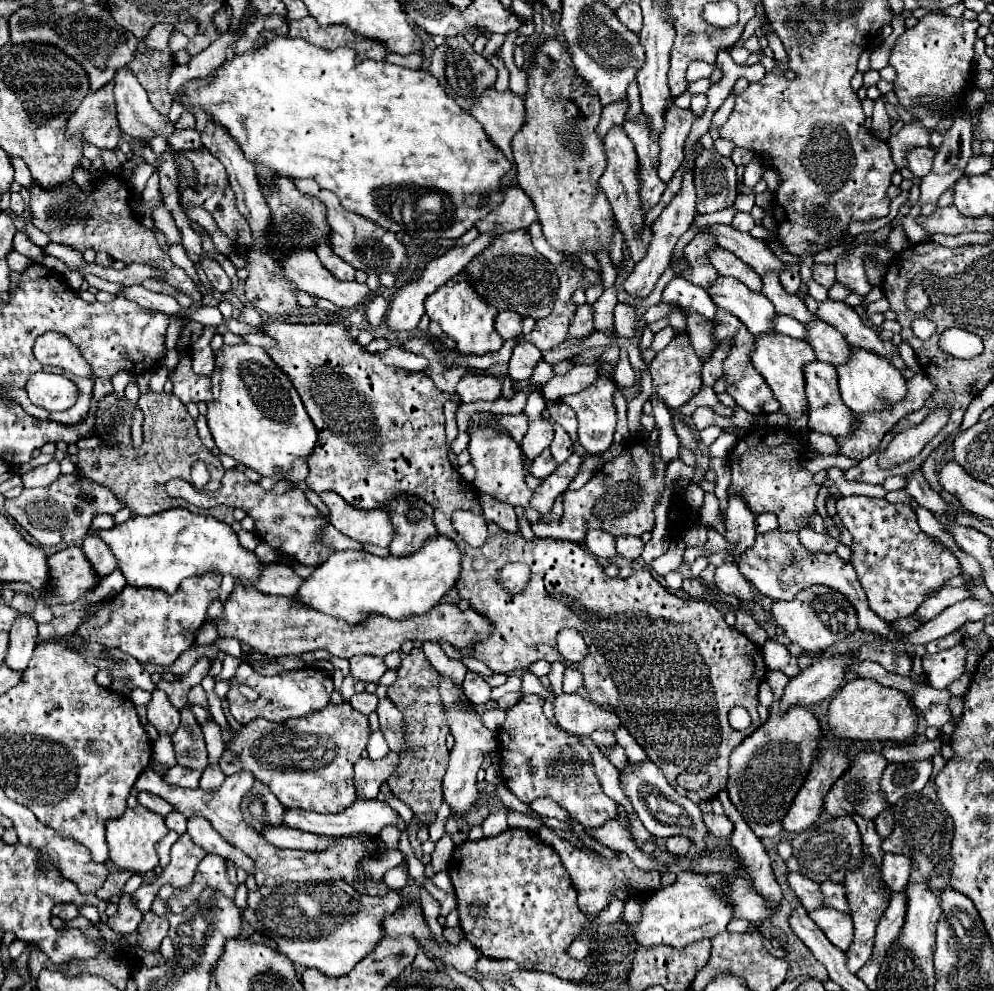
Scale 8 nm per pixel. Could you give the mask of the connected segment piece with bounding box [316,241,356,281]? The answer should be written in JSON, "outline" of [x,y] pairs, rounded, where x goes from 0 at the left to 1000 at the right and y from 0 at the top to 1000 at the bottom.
{"outline":[[[322,243],[320,249],[318,249],[318,255],[324,263],[324,267],[342,284],[354,284],[356,282],[356,275],[358,271],[354,267],[348,267],[348,263],[344,263],[334,251],[332,247],[328,247],[328,243]]]}

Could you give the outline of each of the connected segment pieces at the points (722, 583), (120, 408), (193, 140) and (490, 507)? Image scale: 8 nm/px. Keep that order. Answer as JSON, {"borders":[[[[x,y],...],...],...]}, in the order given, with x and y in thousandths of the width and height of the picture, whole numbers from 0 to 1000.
{"borders":[[[[724,570],[720,574],[720,586],[718,588],[726,598],[738,600],[744,606],[757,606],[759,604],[757,590],[746,582],[746,578],[742,576],[740,570]]],[[[147,395],[141,397],[139,403],[139,413],[145,419],[143,427],[143,449],[137,453],[133,449],[133,411],[127,407],[127,401],[119,401],[117,397],[109,397],[101,403],[99,413],[97,413],[97,427],[93,433],[95,441],[103,443],[103,449],[97,453],[82,453],[78,457],[78,473],[82,479],[89,483],[109,491],[111,495],[117,497],[121,506],[127,508],[129,514],[135,516],[135,520],[155,520],[161,516],[169,516],[175,512],[187,512],[193,518],[207,518],[211,522],[217,522],[219,526],[233,530],[233,512],[229,510],[219,510],[213,514],[201,514],[193,512],[191,508],[183,504],[173,504],[167,497],[167,487],[175,481],[189,483],[191,481],[191,471],[195,465],[205,465],[209,475],[211,475],[211,485],[207,487],[205,493],[217,495],[221,491],[221,483],[225,481],[225,471],[217,459],[213,459],[201,445],[197,437],[195,423],[187,415],[185,407],[175,401],[175,397],[167,395]]],[[[185,130],[185,132],[175,132],[169,138],[169,146],[173,146],[173,150],[177,152],[189,152],[189,150],[203,150],[203,142],[201,136],[193,130]]],[[[483,497],[483,510],[487,514],[489,526],[499,528],[507,536],[521,538],[521,526],[519,526],[519,518],[517,518],[515,510],[509,510],[489,497]]]]}

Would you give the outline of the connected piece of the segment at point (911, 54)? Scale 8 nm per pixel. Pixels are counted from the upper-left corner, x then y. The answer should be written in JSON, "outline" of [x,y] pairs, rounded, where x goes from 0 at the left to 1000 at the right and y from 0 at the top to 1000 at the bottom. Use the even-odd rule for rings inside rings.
{"outline":[[[938,15],[926,19],[918,29],[909,31],[895,51],[895,66],[901,70],[903,78],[899,84],[899,92],[905,104],[915,110],[920,108],[920,100],[926,96],[954,98],[954,96],[970,96],[976,86],[978,76],[978,60],[984,21],[962,19],[954,15]]]}

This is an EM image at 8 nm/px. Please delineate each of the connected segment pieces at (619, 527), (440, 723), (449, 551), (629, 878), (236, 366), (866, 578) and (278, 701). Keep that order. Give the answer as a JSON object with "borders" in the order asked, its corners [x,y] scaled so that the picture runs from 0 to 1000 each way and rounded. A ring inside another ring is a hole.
{"borders":[[[[636,443],[628,449],[630,451],[626,453],[626,457],[614,463],[610,469],[606,469],[586,493],[567,495],[567,520],[563,522],[563,526],[543,526],[535,530],[539,542],[555,542],[586,548],[590,534],[608,534],[618,542],[644,542],[646,538],[658,534],[658,512],[670,491],[668,479],[672,467],[666,465],[662,449],[658,449],[658,453],[652,453],[652,447],[648,443]],[[646,481],[650,481],[650,485],[646,485]]],[[[414,655],[412,659],[404,659],[404,671],[400,675],[400,685],[390,693],[390,703],[404,719],[404,730],[408,732],[408,748],[412,748],[412,756],[402,760],[400,776],[392,782],[390,794],[396,802],[400,802],[416,822],[439,820],[445,812],[445,784],[451,772],[451,754],[449,744],[453,742],[449,717],[445,703],[441,699],[443,679],[433,671],[425,655]]],[[[435,542],[429,546],[429,550],[410,562],[378,562],[368,556],[338,556],[328,568],[320,570],[314,580],[304,588],[300,598],[296,600],[296,608],[304,608],[308,613],[316,613],[318,617],[332,619],[334,623],[340,623],[348,627],[352,633],[366,631],[372,621],[386,621],[390,625],[408,625],[414,621],[425,621],[433,617],[445,600],[451,598],[459,590],[459,584],[463,580],[463,556],[457,546],[449,542]]],[[[543,835],[539,841],[541,841],[541,845],[545,845],[545,849],[549,849],[553,855],[557,855],[563,861],[565,873],[571,879],[571,883],[575,887],[575,893],[577,893],[577,897],[581,901],[581,915],[586,917],[588,923],[600,923],[600,921],[604,921],[618,905],[622,905],[626,909],[636,907],[636,905],[638,907],[646,907],[650,903],[660,901],[666,895],[662,879],[658,879],[658,881],[646,881],[646,877],[642,877],[634,869],[634,865],[630,865],[630,861],[622,859],[620,867],[612,867],[608,863],[592,861],[590,857],[577,855],[573,849],[561,845],[551,835]]],[[[243,346],[219,352],[213,399],[215,403],[209,407],[207,423],[217,451],[264,481],[274,481],[276,477],[288,479],[296,463],[310,463],[316,455],[320,437],[302,399],[264,350]]],[[[857,499],[843,504],[841,516],[859,542],[857,572],[871,596],[875,615],[889,627],[897,629],[918,621],[934,596],[942,596],[952,584],[966,578],[964,564],[928,538],[915,510],[895,510],[891,504]]],[[[241,669],[238,674],[231,697],[229,697],[229,709],[231,709],[231,719],[235,721],[235,726],[245,732],[247,728],[254,728],[258,724],[266,724],[270,728],[290,728],[296,724],[308,724],[316,717],[322,717],[330,711],[332,707],[332,699],[336,697],[334,693],[334,685],[330,679],[326,677],[318,677],[318,675],[300,675],[300,677],[288,677],[288,679],[280,679],[276,683],[266,683],[259,679],[249,669]],[[239,691],[249,691],[252,695],[256,695],[262,703],[258,707],[249,707],[241,697]]]]}

